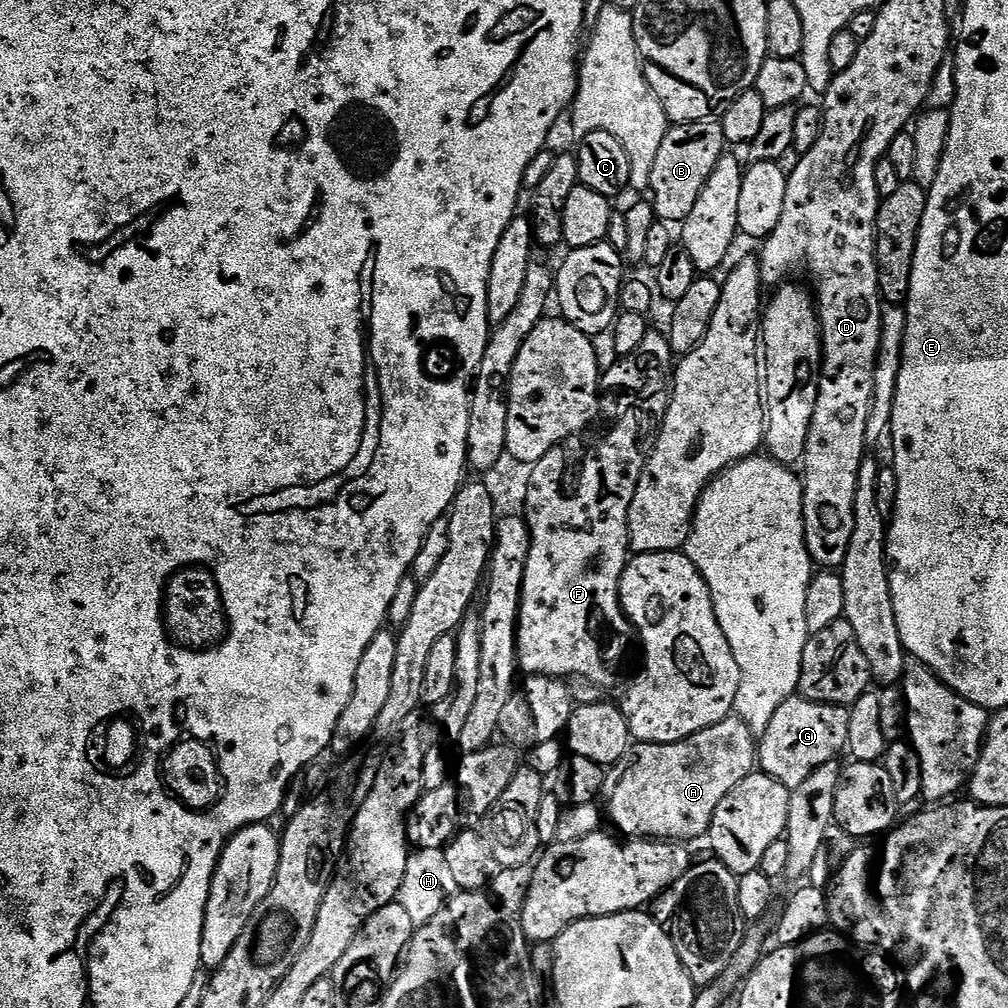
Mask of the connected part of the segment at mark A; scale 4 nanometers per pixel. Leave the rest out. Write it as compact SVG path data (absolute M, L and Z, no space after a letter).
M733 714L728 719L718 722L714 726L710 726L706 730L698 730L698 734L694 734L685 740L678 742L670 742L669 744L642 744L639 742L631 745L630 751L623 761L622 769L624 773L620 776L620 781L611 788L607 793L608 812L606 808L606 816L612 819L611 827L615 829L621 837L624 838L651 838L653 840L671 840L673 842L689 842L688 840L696 840L705 835L712 819L714 818L714 810L718 810L718 802L722 802L722 798L726 798L726 794L730 794L730 790L734 790L734 786L738 786L738 782L742 782L746 777L752 775L758 764L758 740L749 730L746 722L740 720L740 717Z

